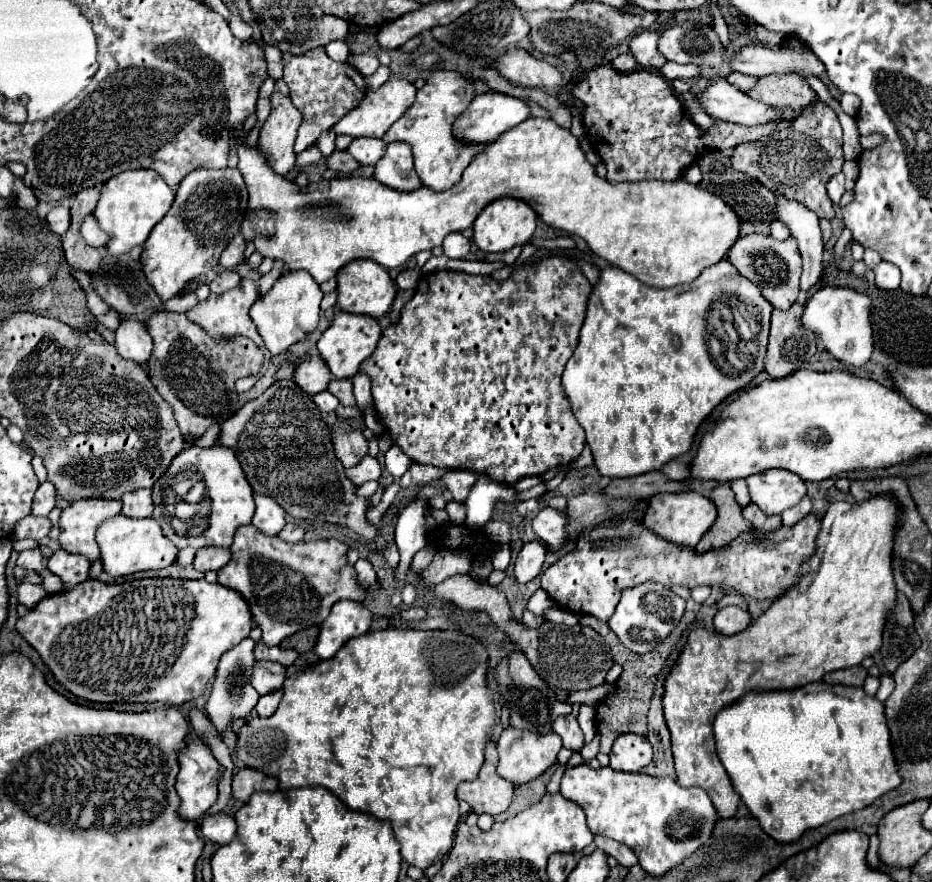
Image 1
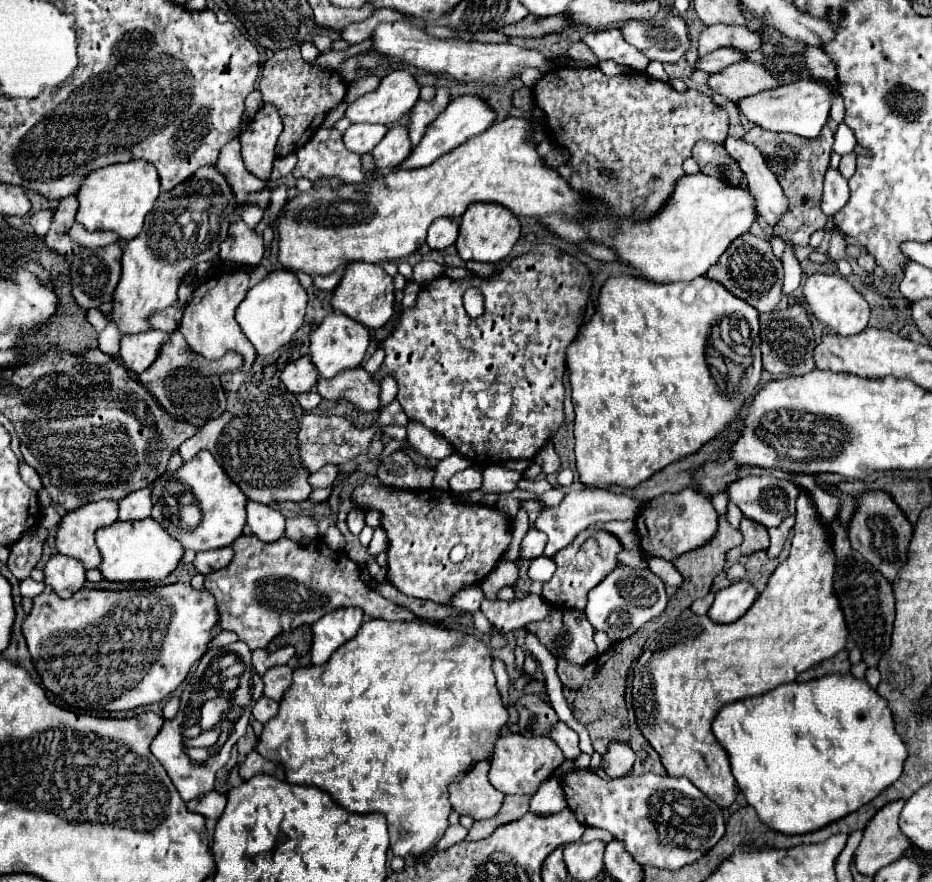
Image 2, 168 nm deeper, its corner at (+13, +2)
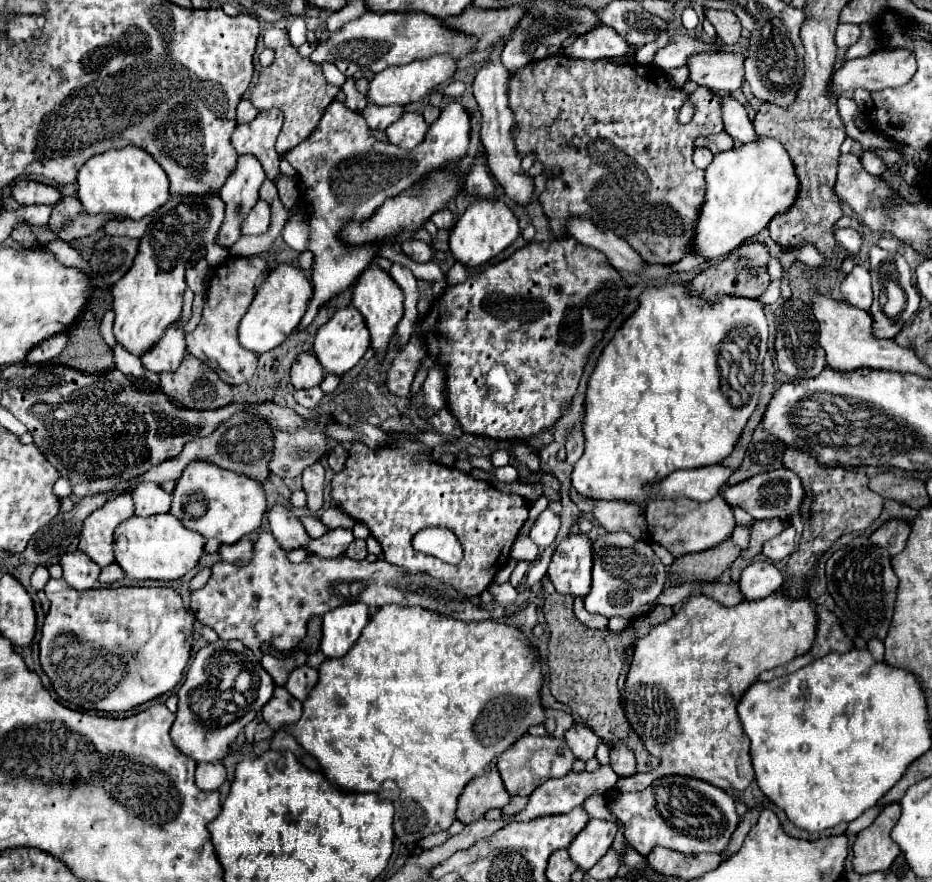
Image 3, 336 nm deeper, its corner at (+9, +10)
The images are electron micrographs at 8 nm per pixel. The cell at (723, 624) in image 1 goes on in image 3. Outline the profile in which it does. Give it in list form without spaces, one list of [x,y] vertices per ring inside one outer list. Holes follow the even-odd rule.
[[[752,562],[738,578],[738,588],[746,602],[766,598],[770,592],[782,586],[782,574],[770,562]]]

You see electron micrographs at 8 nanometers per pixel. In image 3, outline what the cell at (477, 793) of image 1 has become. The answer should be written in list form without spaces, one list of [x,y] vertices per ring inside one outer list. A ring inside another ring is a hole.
[[[492,768],[490,772],[470,780],[460,798],[456,808],[456,818],[464,824],[474,822],[484,816],[490,808],[504,808],[510,802],[510,794],[504,788],[504,782],[500,778],[500,772]]]

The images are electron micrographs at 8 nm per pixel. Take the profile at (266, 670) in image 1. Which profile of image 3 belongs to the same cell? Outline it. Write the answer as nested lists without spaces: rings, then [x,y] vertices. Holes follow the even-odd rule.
[[[298,666],[290,672],[284,688],[294,696],[298,698],[300,702],[308,696],[310,688],[318,682],[318,670],[310,668],[310,666]]]

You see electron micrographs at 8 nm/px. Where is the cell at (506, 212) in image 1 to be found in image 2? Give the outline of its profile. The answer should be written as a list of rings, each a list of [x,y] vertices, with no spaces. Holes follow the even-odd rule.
[[[470,204],[462,216],[460,234],[454,246],[464,262],[474,260],[474,262],[496,264],[510,254],[518,238],[520,238],[520,222],[510,210],[498,204]]]

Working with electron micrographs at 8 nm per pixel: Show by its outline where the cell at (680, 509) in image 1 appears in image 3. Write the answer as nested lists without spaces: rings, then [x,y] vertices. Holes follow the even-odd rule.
[[[714,496],[708,502],[694,502],[694,500],[662,500],[652,502],[646,506],[646,520],[648,530],[652,536],[652,542],[664,546],[674,558],[708,550],[710,546],[716,546],[718,542],[730,538],[736,522],[730,504],[722,496]]]

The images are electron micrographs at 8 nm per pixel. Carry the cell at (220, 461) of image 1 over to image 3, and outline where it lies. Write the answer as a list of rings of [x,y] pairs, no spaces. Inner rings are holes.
[[[194,460],[186,466],[182,476],[178,478],[174,492],[172,492],[172,502],[186,502],[186,496],[194,494],[194,492],[204,494],[206,512],[204,512],[204,516],[198,516],[196,520],[192,518],[192,524],[188,528],[196,530],[206,540],[216,538],[222,544],[234,544],[242,536],[260,528],[262,516],[266,510],[266,496],[264,496],[262,486],[252,482],[248,476],[218,468],[208,460]]]

